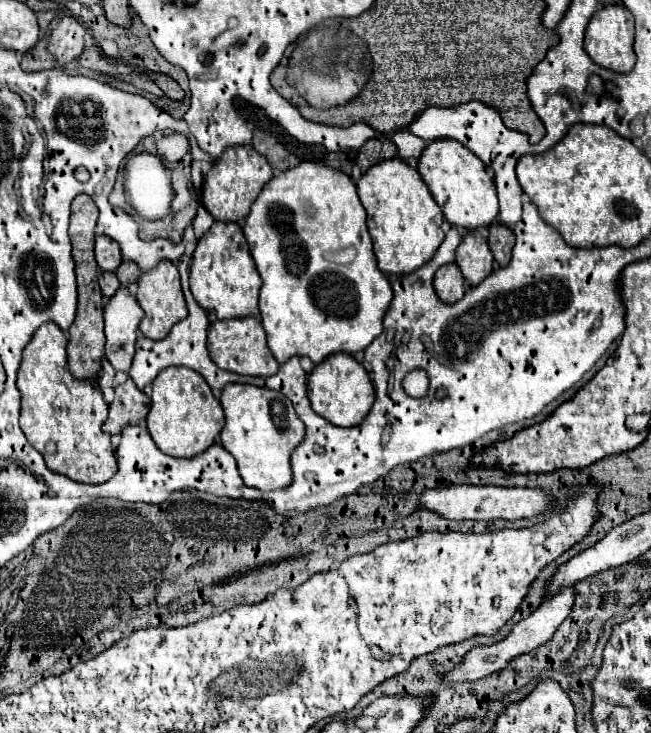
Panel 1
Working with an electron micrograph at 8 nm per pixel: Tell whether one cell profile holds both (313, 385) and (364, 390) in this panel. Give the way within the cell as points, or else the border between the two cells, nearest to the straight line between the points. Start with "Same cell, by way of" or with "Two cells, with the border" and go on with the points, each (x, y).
Same cell, by way of (329, 385), (337, 393), (363, 389)

